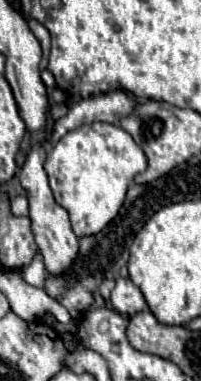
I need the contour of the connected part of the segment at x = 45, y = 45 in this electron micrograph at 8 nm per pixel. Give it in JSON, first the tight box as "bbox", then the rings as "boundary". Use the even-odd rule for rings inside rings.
{"bbox":[29,21,51,69],"boundary":[[[29,21],[29,27],[31,27],[31,31],[33,31],[33,35],[39,39],[39,43],[41,43],[41,49],[43,49],[43,57],[41,57],[41,69],[47,69],[47,59],[49,59],[49,47],[51,47],[51,43],[49,43],[49,31],[41,25],[41,23],[37,23],[37,21]]]}

